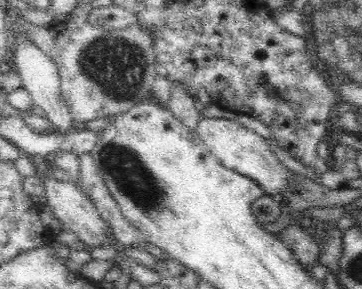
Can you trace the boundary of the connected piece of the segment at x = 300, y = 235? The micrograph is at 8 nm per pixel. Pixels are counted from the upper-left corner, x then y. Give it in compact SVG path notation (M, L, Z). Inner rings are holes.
M300 221L281 230L278 234L275 234L275 237L279 238L282 243L289 245L289 248L293 251L293 256L307 272L311 273L313 266L319 263L321 253L319 245L300 225Z

